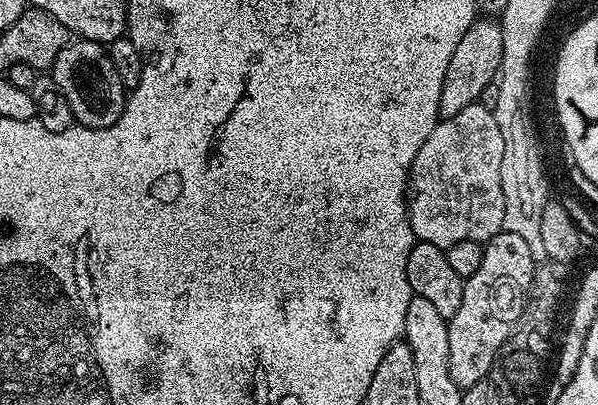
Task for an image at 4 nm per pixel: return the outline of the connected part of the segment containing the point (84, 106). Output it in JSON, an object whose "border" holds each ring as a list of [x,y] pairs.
{"border":[[[86,40],[68,42],[61,52],[57,52],[49,77],[58,84],[61,92],[65,92],[65,100],[69,100],[69,108],[78,125],[100,130],[117,124],[123,115],[129,94],[121,84],[121,76],[117,76],[117,68],[113,68],[113,60],[104,43]]]}

